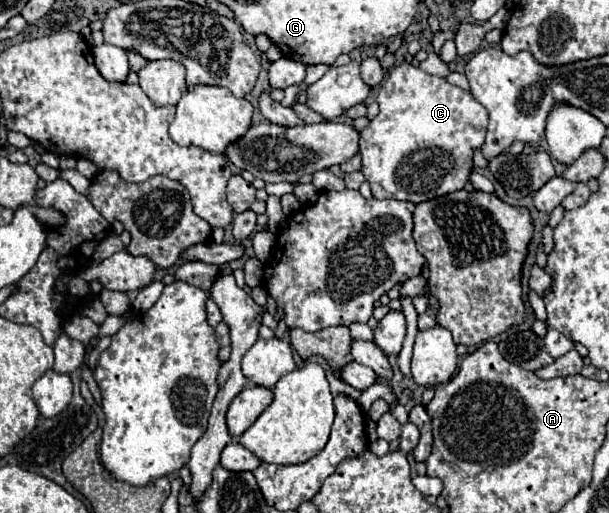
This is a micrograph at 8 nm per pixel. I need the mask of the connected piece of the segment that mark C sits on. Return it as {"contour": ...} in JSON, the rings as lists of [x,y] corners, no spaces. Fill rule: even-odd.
{"contour":[[[402,63],[388,71],[382,87],[378,89],[380,113],[360,131],[360,155],[362,175],[372,187],[376,199],[402,199],[410,203],[430,201],[434,197],[448,195],[466,185],[474,167],[474,147],[480,147],[486,137],[488,111],[464,89],[450,85],[442,77],[424,73],[422,69]]]}

